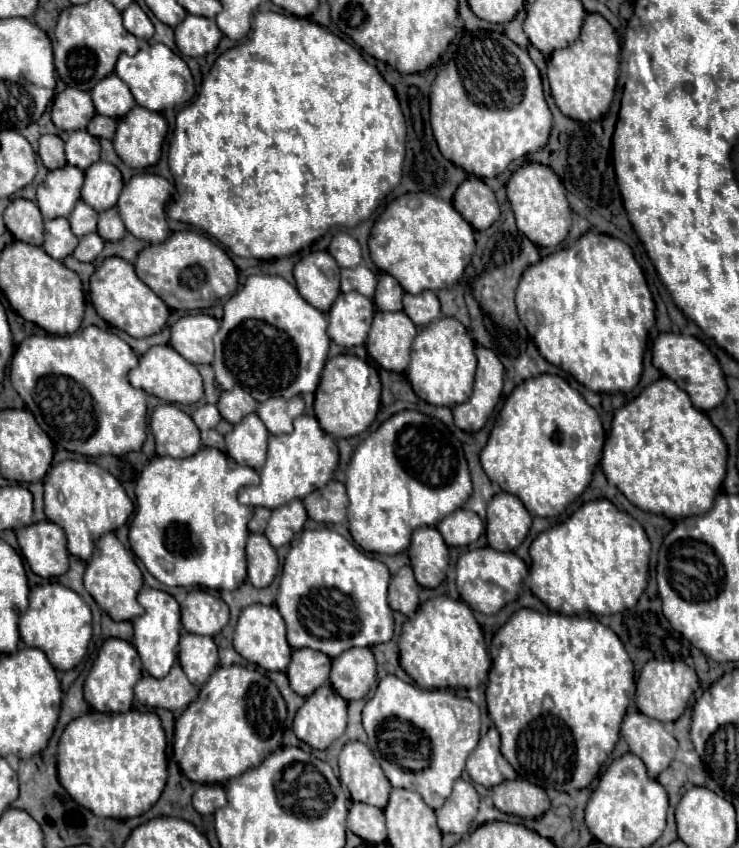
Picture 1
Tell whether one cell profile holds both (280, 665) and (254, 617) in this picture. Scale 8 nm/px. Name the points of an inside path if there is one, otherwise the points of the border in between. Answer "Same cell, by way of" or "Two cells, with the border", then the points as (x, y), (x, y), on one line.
Same cell, by way of (277, 654), (266, 647), (259, 622)

